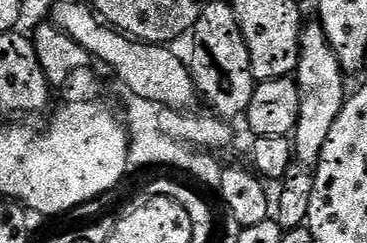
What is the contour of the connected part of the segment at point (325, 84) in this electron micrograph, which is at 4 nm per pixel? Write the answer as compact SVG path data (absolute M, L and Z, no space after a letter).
M307 23L299 36L299 65L294 71L293 80L299 89L299 114L293 130L293 155L298 164L314 167L319 161L321 147L329 137L333 123L337 123L337 115L341 115L343 103L349 89L343 86L345 74L335 52L325 39L325 31L318 23Z

